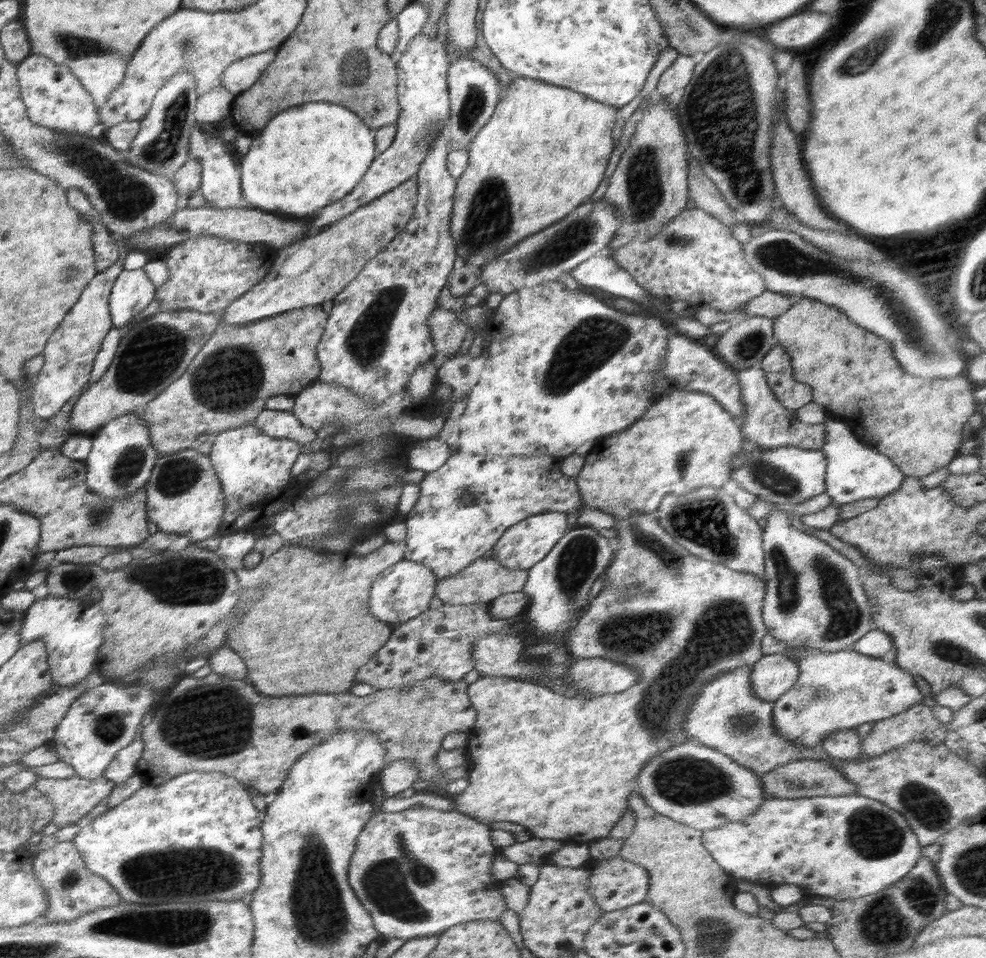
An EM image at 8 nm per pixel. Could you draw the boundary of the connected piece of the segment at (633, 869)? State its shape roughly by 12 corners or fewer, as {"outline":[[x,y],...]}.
{"outline":[[621,856],[586,862],[590,896],[603,912],[649,895],[644,866]]}

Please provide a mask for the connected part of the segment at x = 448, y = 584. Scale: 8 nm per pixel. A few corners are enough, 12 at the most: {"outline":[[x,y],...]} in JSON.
{"outline":[[480,557],[438,578],[443,604],[490,602],[520,592],[524,569]]}

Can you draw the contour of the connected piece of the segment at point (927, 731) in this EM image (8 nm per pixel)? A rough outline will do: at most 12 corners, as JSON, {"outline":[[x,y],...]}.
{"outline":[[920,703],[875,722],[861,739],[876,757],[914,740],[944,743],[945,725]]}

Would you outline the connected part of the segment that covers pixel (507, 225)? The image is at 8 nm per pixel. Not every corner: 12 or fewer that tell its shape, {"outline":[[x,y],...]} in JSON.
{"outline":[[518,77],[450,224],[481,268],[607,172],[616,108]]}

